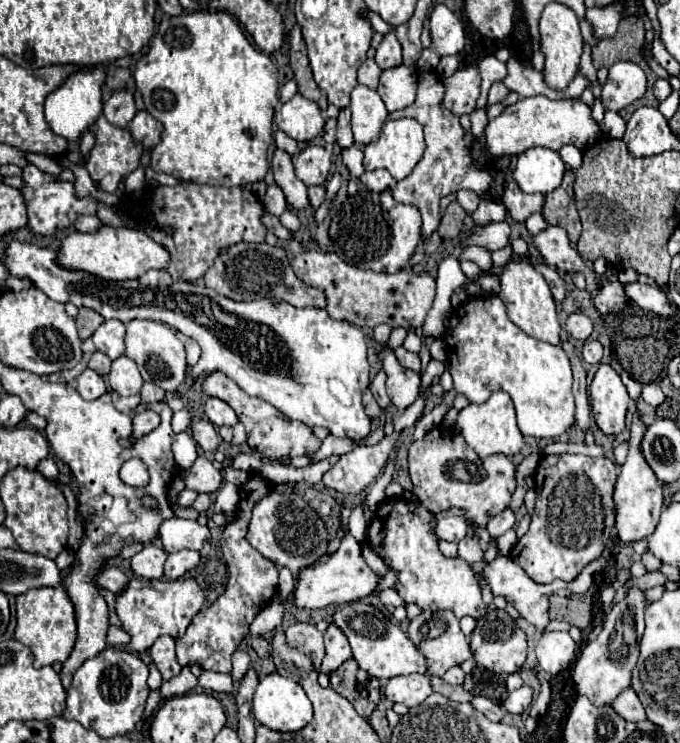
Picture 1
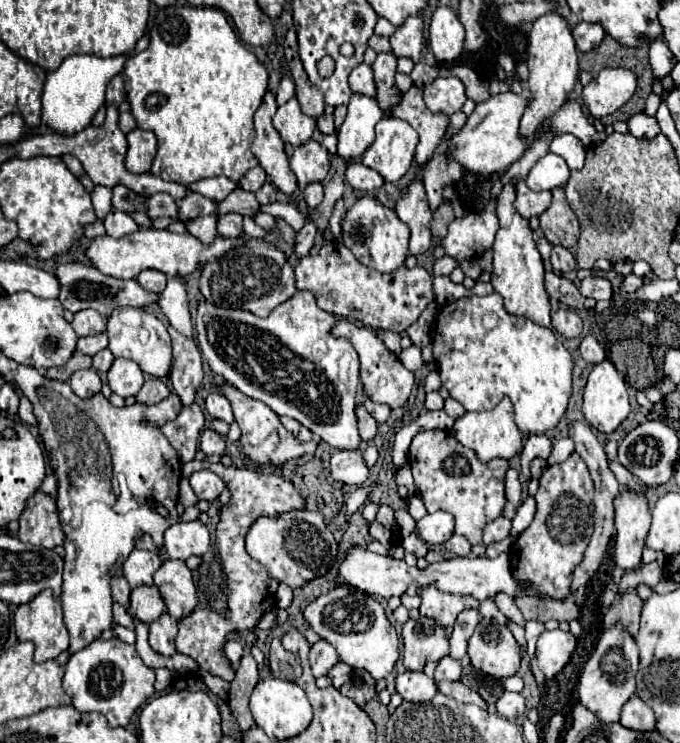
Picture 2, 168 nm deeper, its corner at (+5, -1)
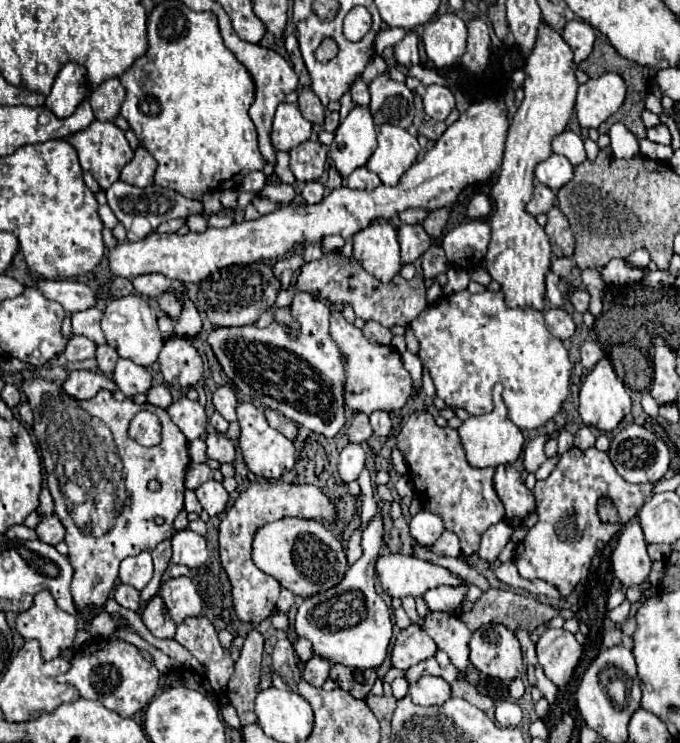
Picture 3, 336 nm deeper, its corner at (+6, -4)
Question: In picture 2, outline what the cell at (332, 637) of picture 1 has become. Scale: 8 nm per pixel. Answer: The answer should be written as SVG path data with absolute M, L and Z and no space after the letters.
M319 640L319 642L311 648L309 664L311 664L311 670L313 670L313 676L315 676L315 678L325 676L337 662L339 662L339 656L337 656L335 648L333 648L331 644L327 644L325 640Z

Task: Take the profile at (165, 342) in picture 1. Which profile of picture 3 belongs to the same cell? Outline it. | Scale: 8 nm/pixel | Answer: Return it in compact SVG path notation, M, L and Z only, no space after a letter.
M128 295L122 299L110 299L104 309L102 317L102 331L106 335L106 341L110 347L118 351L122 359L130 359L142 367L150 367L158 361L158 351L162 351L162 335L156 325L156 311L148 305L144 297Z

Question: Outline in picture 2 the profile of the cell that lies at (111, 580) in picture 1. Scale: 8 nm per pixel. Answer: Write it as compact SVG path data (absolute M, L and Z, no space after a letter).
M121 576L121 578L113 578L111 580L111 590L113 590L113 602L121 604L121 606L129 606L129 594L131 594L131 588L127 584L127 580Z

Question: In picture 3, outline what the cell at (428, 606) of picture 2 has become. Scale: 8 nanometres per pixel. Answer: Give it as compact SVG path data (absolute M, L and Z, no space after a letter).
M430 611L424 617L424 629L436 641L436 645L448 653L456 669L462 671L470 665L468 643L470 643L472 631L454 613Z

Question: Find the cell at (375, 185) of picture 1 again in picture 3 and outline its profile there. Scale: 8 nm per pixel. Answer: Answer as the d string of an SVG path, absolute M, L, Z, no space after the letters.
M366 167L354 169L354 171L350 173L350 177L346 179L346 185L348 185L350 189L374 189L374 187L378 187L380 183L382 183L382 181L378 179L378 175L372 173L372 171L368 171Z

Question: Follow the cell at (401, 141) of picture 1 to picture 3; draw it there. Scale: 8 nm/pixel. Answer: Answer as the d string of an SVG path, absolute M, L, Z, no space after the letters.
M384 123L378 127L378 147L368 159L366 167L376 173L384 185L396 185L416 161L418 153L420 145L416 137L402 127Z

